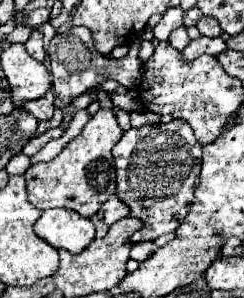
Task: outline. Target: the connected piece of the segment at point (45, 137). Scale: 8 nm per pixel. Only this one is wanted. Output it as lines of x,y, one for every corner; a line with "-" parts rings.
51,128
51,130
47,130
47,132
43,132
41,136
37,136
37,138
31,138
27,144
25,144
25,148
23,148
23,154
25,156
35,156
47,142
51,142
51,140
55,140
55,138
59,138
63,134
63,130
61,128

